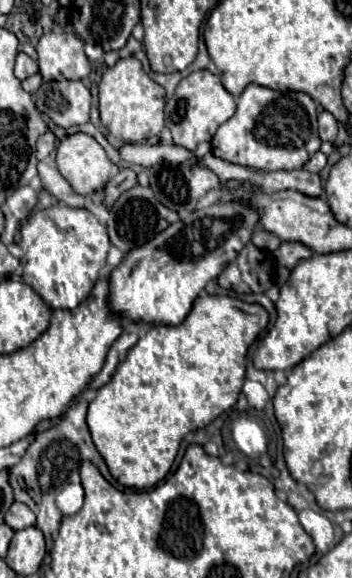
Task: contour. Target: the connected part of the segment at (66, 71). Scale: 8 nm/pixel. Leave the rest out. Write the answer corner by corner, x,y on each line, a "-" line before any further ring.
49,31
37,43
39,73
43,81
85,79
91,71
83,53
83,41
65,31

